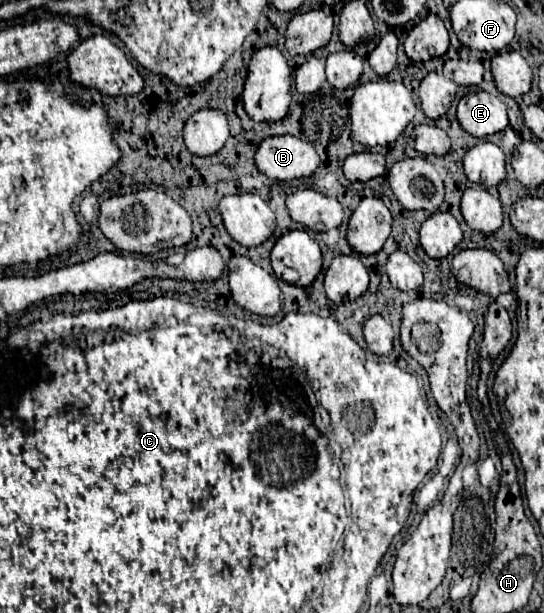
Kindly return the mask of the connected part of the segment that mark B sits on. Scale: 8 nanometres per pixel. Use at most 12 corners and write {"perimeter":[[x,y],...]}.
{"perimeter":[[269,136],[255,150],[267,178],[311,176],[319,156],[295,136]]}

